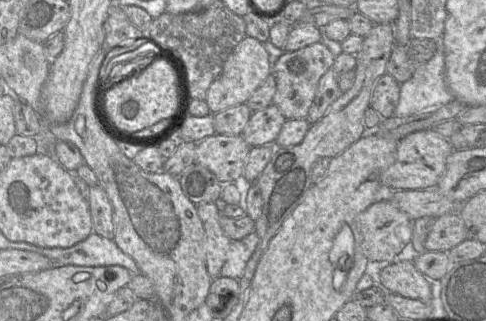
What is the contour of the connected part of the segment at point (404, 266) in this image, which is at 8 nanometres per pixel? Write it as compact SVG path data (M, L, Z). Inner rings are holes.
M401 261L385 267L381 272L381 283L390 292L402 297L430 302L431 285L411 261Z

